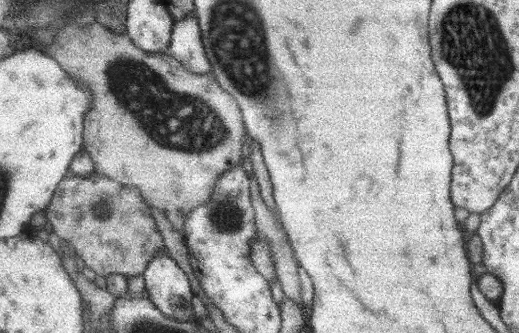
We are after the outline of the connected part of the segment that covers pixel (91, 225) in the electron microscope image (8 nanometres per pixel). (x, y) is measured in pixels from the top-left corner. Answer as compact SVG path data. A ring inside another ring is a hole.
M82 149L45 210L53 232L70 243L97 274L139 276L147 270L153 257L166 248L155 215L137 187L99 175L94 170L91 155Z

